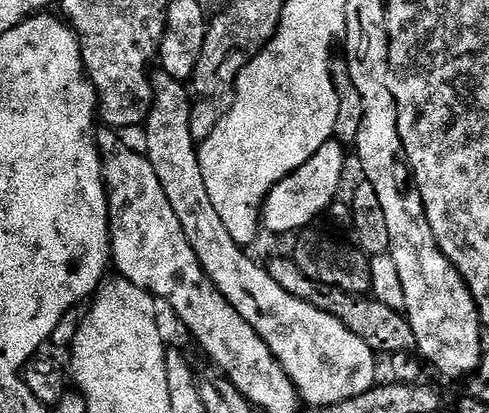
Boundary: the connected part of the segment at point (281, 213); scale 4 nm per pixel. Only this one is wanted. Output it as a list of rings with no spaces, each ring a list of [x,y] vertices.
[[[335,139],[327,140],[322,150],[318,150],[314,158],[310,158],[310,162],[298,166],[298,170],[294,170],[286,178],[282,178],[282,182],[274,185],[268,195],[263,197],[259,210],[263,231],[277,232],[278,235],[284,236],[287,232],[299,233],[315,225],[312,223],[337,203],[339,196],[336,195],[339,194],[340,183],[344,180],[344,152],[345,145]]]

